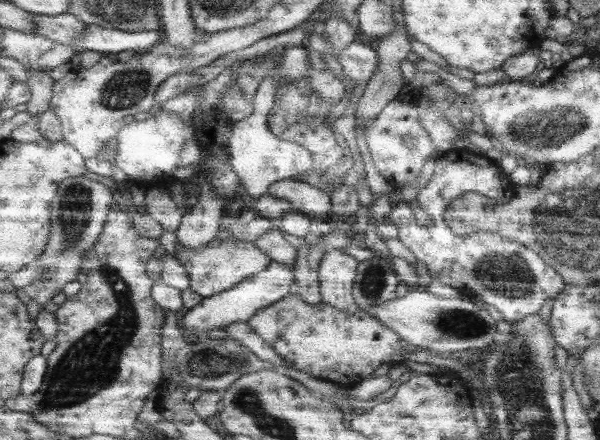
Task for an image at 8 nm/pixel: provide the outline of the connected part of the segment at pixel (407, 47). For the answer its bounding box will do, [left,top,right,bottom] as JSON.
[356,25,411,132]

